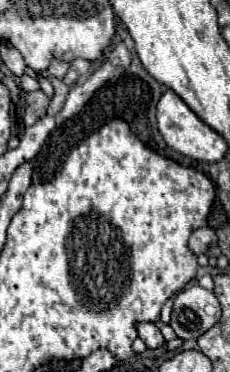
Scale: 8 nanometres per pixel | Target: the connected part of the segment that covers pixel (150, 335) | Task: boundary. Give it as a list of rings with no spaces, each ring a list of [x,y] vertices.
[[[137,323],[135,327],[139,333],[139,339],[143,339],[149,349],[159,349],[165,343],[165,339],[155,323]]]

